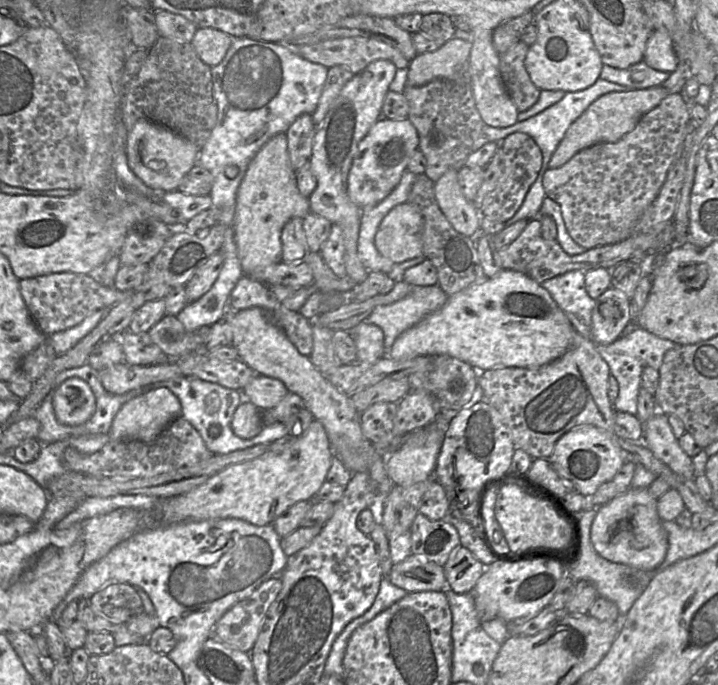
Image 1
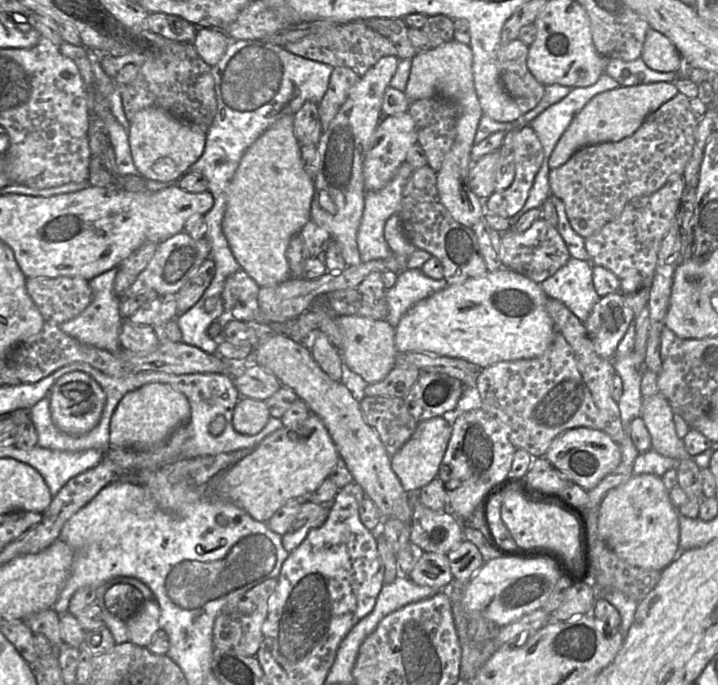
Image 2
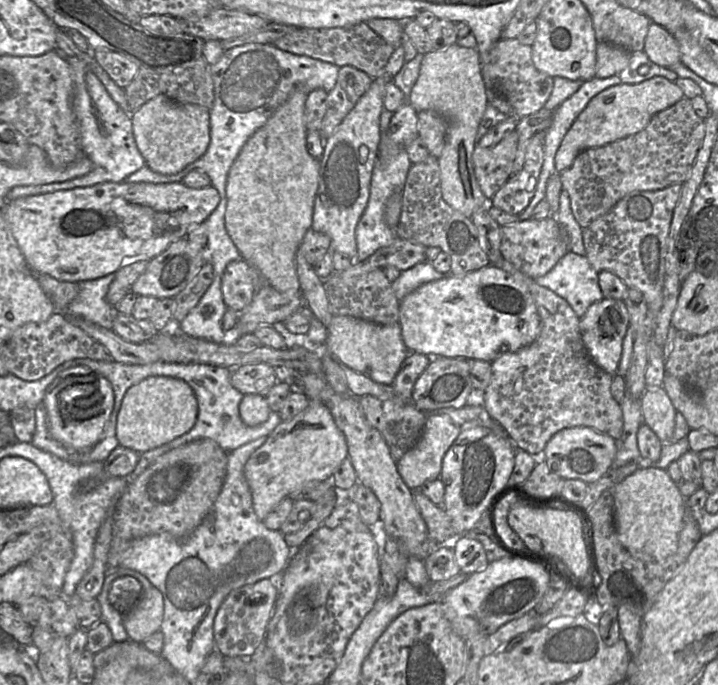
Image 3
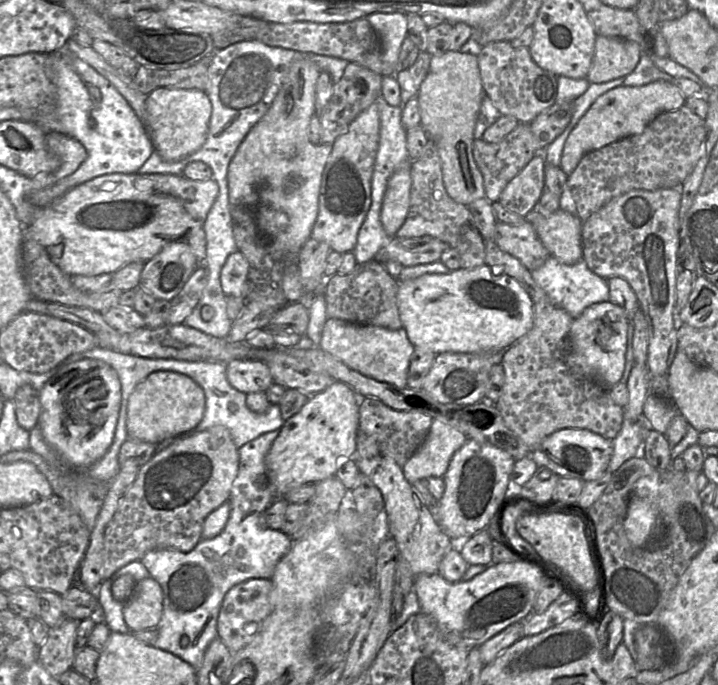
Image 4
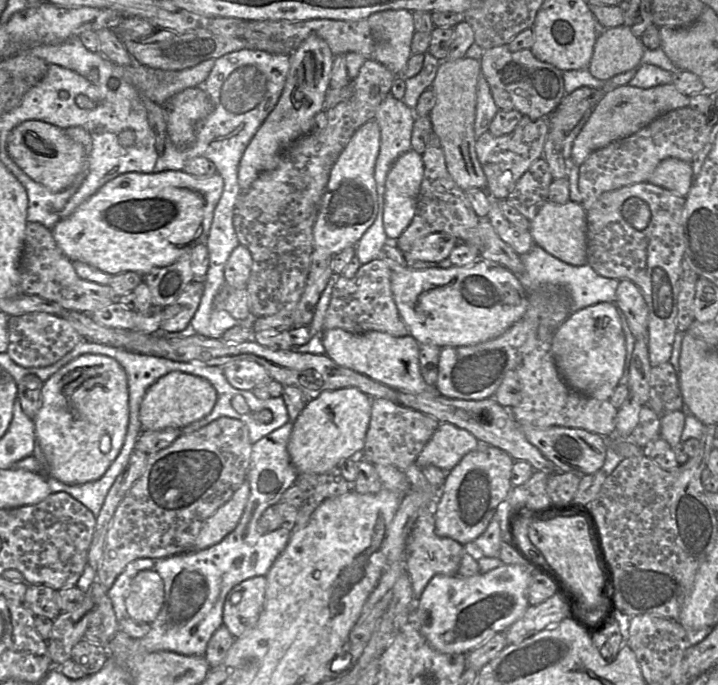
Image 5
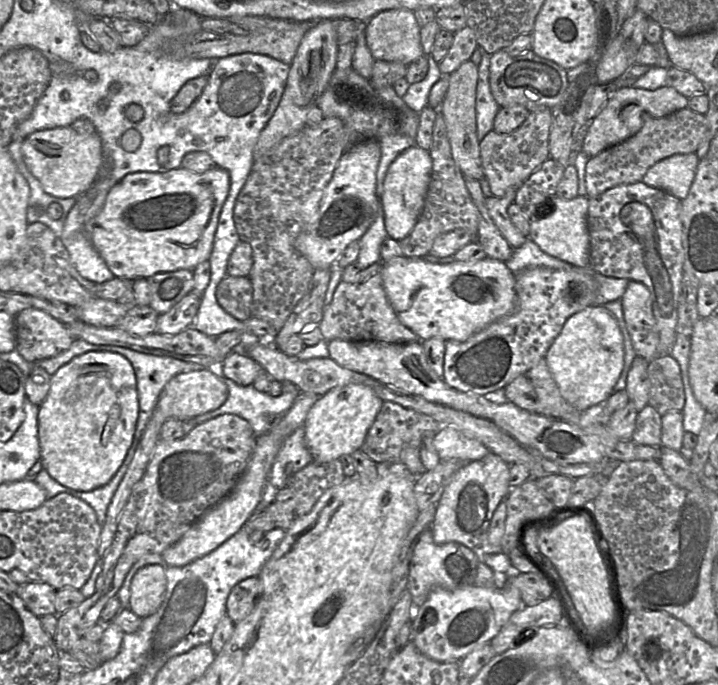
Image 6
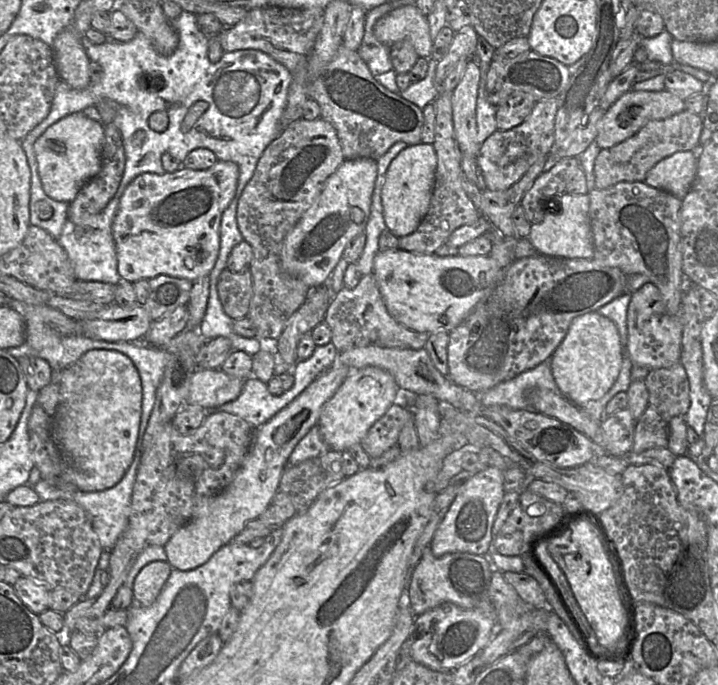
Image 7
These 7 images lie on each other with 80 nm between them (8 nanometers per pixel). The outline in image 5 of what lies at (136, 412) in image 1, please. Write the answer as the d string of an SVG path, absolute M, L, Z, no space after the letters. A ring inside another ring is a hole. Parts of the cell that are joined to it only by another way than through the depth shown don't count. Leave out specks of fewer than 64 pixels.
M170 372L160 377L146 391L139 408L142 432L165 428L183 428L208 415L217 401L217 392L205 378L183 372Z

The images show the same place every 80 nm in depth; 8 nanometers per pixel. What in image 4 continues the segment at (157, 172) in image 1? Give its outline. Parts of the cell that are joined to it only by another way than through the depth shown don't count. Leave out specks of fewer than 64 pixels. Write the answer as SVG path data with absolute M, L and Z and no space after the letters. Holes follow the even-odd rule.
M160 88L146 98L146 129L154 151L168 162L179 161L199 150L208 135L212 114L211 101L198 89Z

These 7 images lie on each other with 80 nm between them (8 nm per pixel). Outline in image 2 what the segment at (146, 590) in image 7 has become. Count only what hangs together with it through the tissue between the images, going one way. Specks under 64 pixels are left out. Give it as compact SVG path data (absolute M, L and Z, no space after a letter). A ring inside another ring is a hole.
M153 598L144 600L138 612L126 621L130 641L138 646L146 647L160 629L160 608Z

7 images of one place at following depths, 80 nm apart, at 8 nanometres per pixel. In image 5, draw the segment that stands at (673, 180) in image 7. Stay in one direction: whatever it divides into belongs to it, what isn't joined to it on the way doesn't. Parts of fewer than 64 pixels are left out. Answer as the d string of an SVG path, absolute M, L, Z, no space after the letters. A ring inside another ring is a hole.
M676 158L661 161L648 179L648 183L686 197L694 181L692 165Z

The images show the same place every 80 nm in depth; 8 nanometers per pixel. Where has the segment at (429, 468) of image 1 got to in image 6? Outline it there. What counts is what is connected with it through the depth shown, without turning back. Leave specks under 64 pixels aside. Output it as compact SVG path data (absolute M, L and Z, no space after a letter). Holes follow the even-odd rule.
M441 426L433 438L433 446L441 460L480 460L490 452L481 442L466 437L451 426Z

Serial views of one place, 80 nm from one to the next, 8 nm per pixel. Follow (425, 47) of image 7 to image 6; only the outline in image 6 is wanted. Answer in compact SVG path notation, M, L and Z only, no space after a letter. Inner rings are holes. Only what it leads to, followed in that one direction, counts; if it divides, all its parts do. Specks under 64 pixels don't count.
M382 10L367 21L366 43L375 60L409 65L424 55L420 30L412 10Z

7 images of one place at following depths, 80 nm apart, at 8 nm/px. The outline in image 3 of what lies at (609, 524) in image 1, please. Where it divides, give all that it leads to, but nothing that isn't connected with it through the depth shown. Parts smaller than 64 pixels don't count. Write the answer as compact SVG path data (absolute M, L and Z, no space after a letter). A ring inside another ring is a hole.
M641 467L613 486L614 526L619 541L635 558L663 561L676 553L685 513L685 501L666 469Z

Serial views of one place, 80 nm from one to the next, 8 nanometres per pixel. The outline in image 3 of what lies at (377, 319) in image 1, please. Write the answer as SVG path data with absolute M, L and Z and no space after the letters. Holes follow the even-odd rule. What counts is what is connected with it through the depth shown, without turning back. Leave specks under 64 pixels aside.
M421 262L405 271L392 283L392 289L398 300L416 290L421 285L450 277L449 273L440 273L435 270L430 262Z

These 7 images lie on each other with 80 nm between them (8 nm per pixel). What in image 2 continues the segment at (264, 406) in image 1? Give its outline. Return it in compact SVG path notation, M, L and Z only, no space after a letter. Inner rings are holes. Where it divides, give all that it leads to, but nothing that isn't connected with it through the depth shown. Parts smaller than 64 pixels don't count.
M257 364L247 365L233 382L242 397L268 400L282 386L279 379L270 371Z

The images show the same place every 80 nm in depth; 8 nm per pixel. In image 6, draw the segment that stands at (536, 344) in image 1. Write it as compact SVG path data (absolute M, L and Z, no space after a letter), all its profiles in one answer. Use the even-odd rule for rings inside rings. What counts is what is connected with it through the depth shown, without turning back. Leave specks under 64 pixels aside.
M397 256L383 262L382 279L399 320L422 342L433 337L464 342L513 312L517 305L515 275L505 262L489 257L476 262L437 264Z

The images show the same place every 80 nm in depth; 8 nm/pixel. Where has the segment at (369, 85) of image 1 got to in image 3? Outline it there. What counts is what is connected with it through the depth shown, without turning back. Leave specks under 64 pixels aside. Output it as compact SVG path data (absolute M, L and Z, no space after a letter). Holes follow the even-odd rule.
M399 45L390 56L384 74L373 79L369 89L335 132L324 139L311 228L328 235L332 241L332 250L347 256L352 261L357 259L356 227L367 206L372 173L378 155L385 86L402 68L404 60L404 48Z

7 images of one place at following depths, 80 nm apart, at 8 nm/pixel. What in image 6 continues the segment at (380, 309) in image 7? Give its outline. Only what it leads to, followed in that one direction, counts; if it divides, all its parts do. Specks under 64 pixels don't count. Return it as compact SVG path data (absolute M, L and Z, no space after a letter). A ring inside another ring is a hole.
M377 262L359 272L353 283L341 281L333 299L324 308L324 315L319 324L326 341L340 339L345 341L380 341L385 343L411 343L419 337L401 323L392 308L382 279L383 262Z

